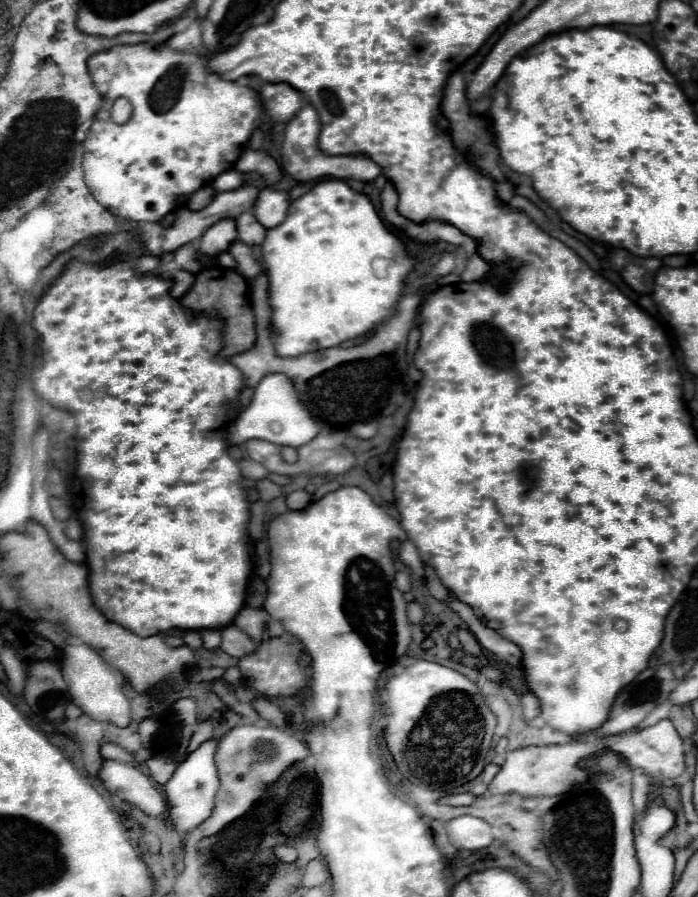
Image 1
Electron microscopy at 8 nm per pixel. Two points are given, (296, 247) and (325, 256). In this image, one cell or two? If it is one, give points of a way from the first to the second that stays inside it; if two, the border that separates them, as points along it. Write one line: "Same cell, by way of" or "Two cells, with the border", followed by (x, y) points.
Same cell, by way of (310, 252)

